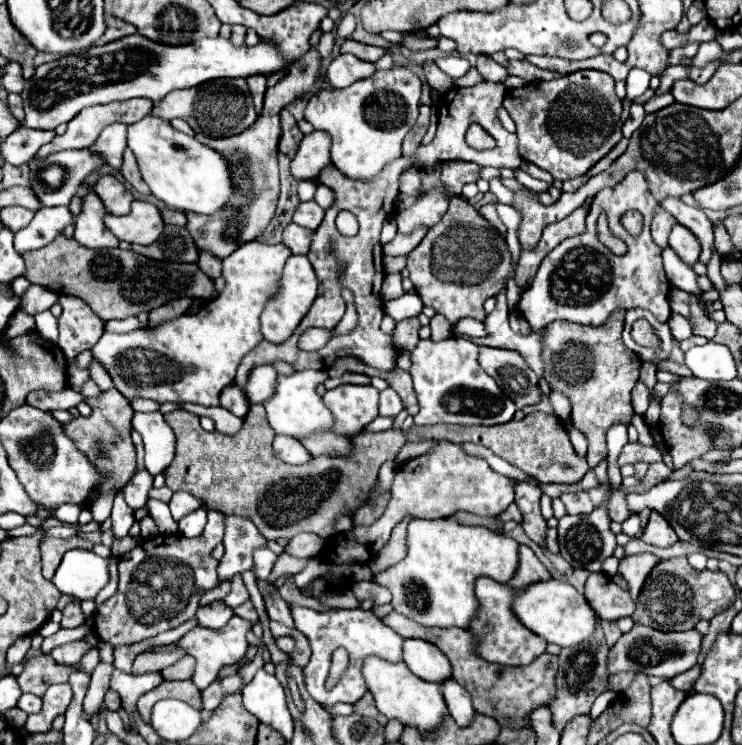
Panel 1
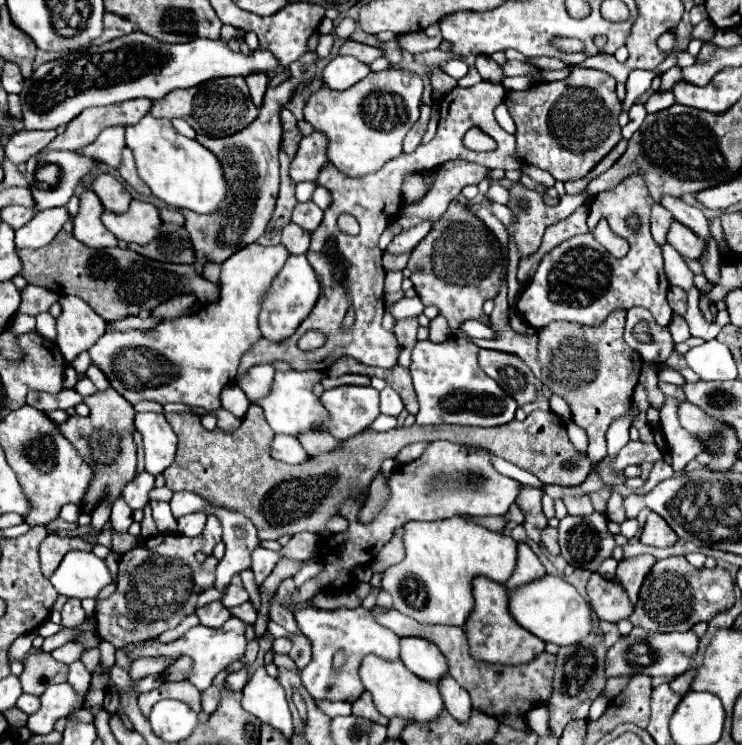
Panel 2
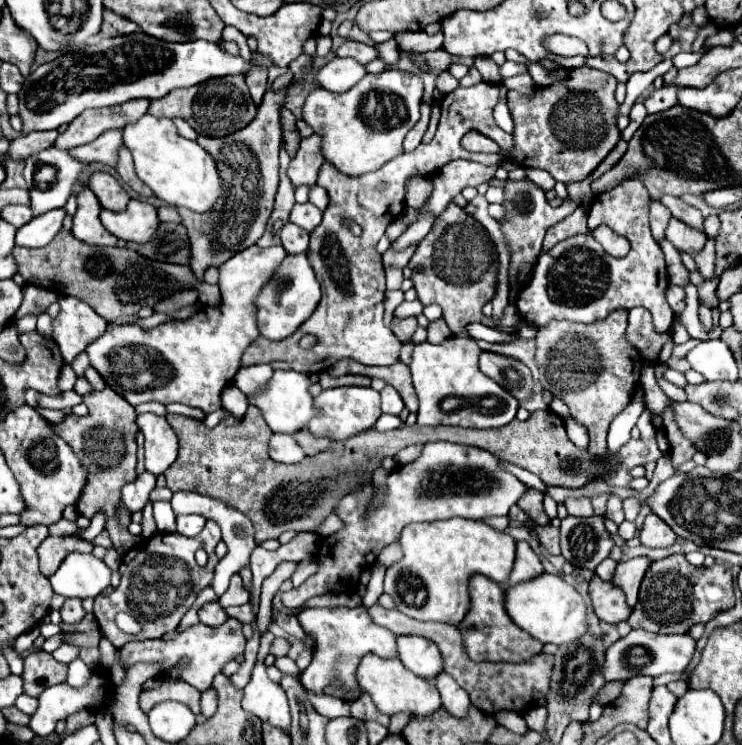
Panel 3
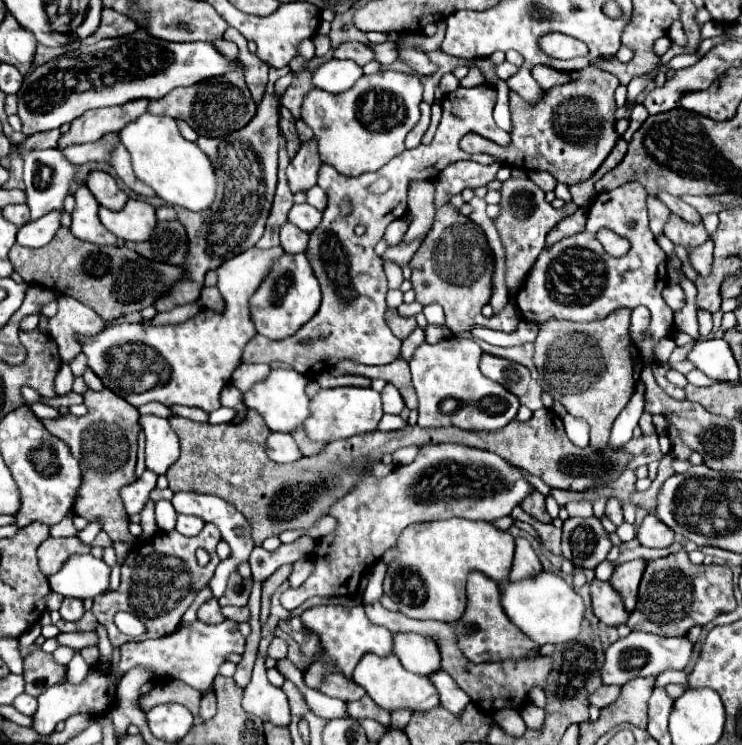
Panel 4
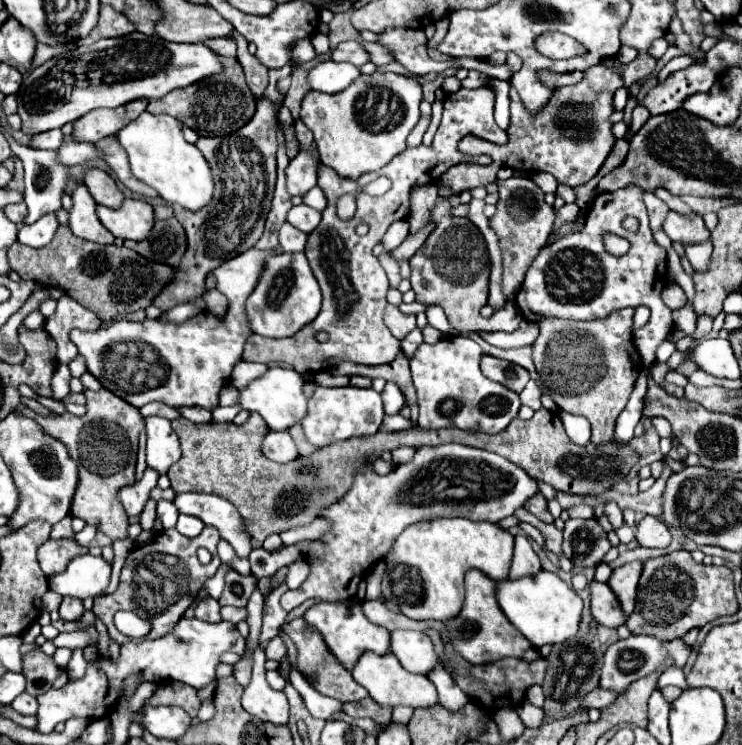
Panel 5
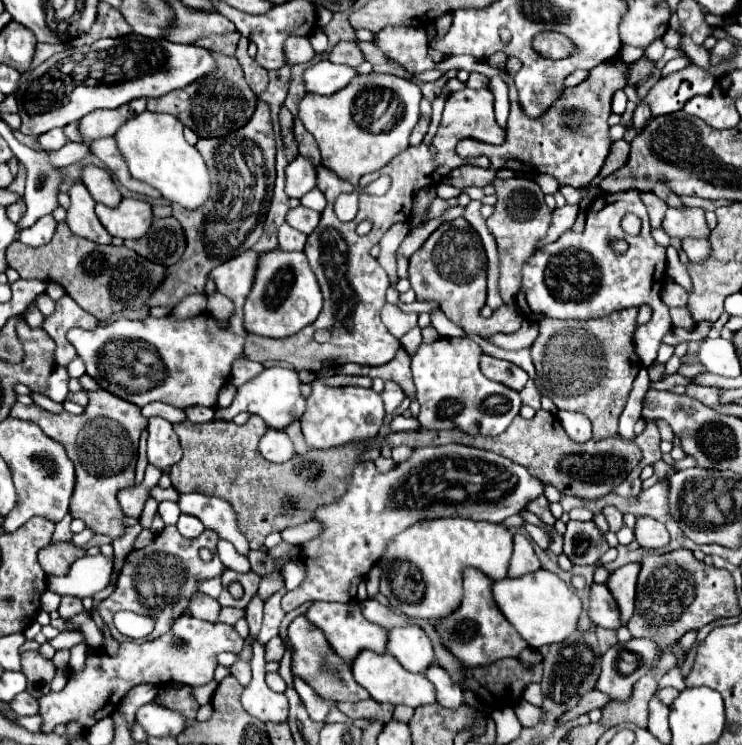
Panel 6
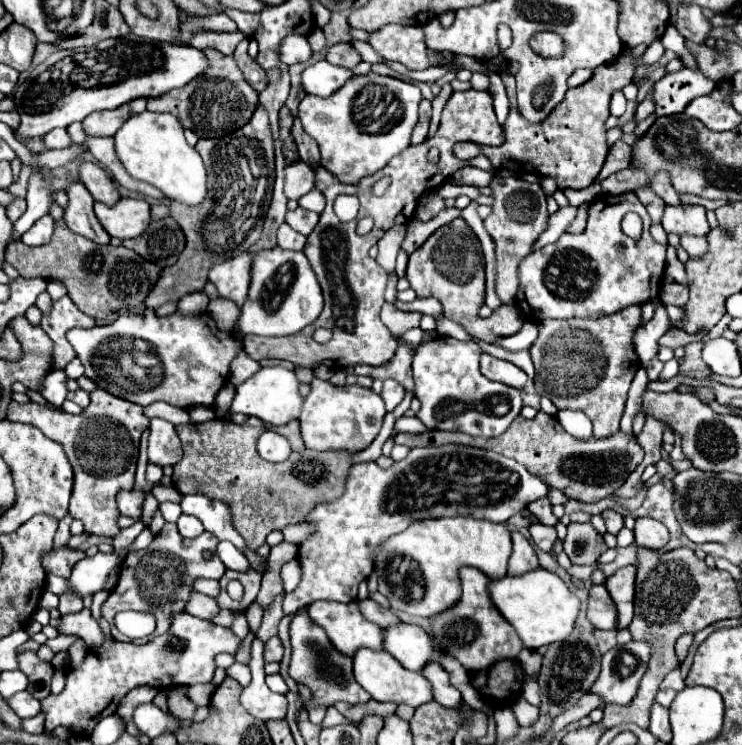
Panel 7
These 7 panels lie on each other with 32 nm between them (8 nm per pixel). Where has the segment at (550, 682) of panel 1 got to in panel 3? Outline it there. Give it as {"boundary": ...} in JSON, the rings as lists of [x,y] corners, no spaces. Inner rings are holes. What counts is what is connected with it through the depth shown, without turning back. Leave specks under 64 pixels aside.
{"boundary":[[[374,604],[368,608],[368,614],[372,622],[388,628],[394,634],[420,634],[440,648],[440,654],[444,658],[444,672],[448,672],[460,688],[464,688],[476,708],[480,708],[486,714],[496,714],[500,710],[514,710],[524,712],[532,704],[532,692],[540,690],[542,694],[548,692],[548,678],[552,674],[552,656],[550,654],[536,654],[528,662],[472,662],[464,654],[464,646],[460,642],[458,628],[442,622],[418,622],[414,618],[408,618],[400,614],[398,610],[386,610],[380,604]]]}

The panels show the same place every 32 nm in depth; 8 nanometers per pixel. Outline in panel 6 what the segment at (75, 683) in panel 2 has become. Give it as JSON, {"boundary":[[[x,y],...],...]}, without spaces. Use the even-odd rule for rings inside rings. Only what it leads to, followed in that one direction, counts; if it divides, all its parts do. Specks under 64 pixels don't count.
{"boundary":[[[82,642],[82,644],[76,644],[74,648],[70,648],[70,670],[80,670],[80,666],[84,666],[84,658],[86,658],[86,650],[88,646]]]}

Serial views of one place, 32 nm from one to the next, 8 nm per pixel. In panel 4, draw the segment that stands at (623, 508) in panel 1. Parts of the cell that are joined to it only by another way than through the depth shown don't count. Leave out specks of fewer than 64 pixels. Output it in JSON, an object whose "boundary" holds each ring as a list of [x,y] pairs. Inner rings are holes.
{"boundary":[[[616,498],[608,500],[608,504],[606,504],[606,516],[612,520],[614,526],[620,526],[624,522],[624,518],[622,518],[622,506],[620,506],[620,502]]]}

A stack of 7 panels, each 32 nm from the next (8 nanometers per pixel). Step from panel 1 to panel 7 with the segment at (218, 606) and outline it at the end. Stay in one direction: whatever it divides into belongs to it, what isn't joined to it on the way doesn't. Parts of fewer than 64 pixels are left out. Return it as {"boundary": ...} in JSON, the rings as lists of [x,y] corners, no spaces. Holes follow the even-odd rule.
{"boundary":[[[192,592],[184,610],[192,616],[200,616],[204,620],[212,620],[216,614],[218,614],[218,608],[216,608],[216,602],[214,598],[208,598],[204,594],[198,594],[198,592]]]}

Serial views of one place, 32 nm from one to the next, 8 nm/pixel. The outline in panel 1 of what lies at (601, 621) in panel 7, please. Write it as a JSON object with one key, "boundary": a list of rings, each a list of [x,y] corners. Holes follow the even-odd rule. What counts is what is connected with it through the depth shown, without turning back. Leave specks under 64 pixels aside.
{"boundary":[[[590,574],[586,580],[586,600],[594,608],[596,616],[600,620],[620,620],[624,616],[630,616],[636,608],[630,594],[616,586],[608,576],[604,574]]]}

